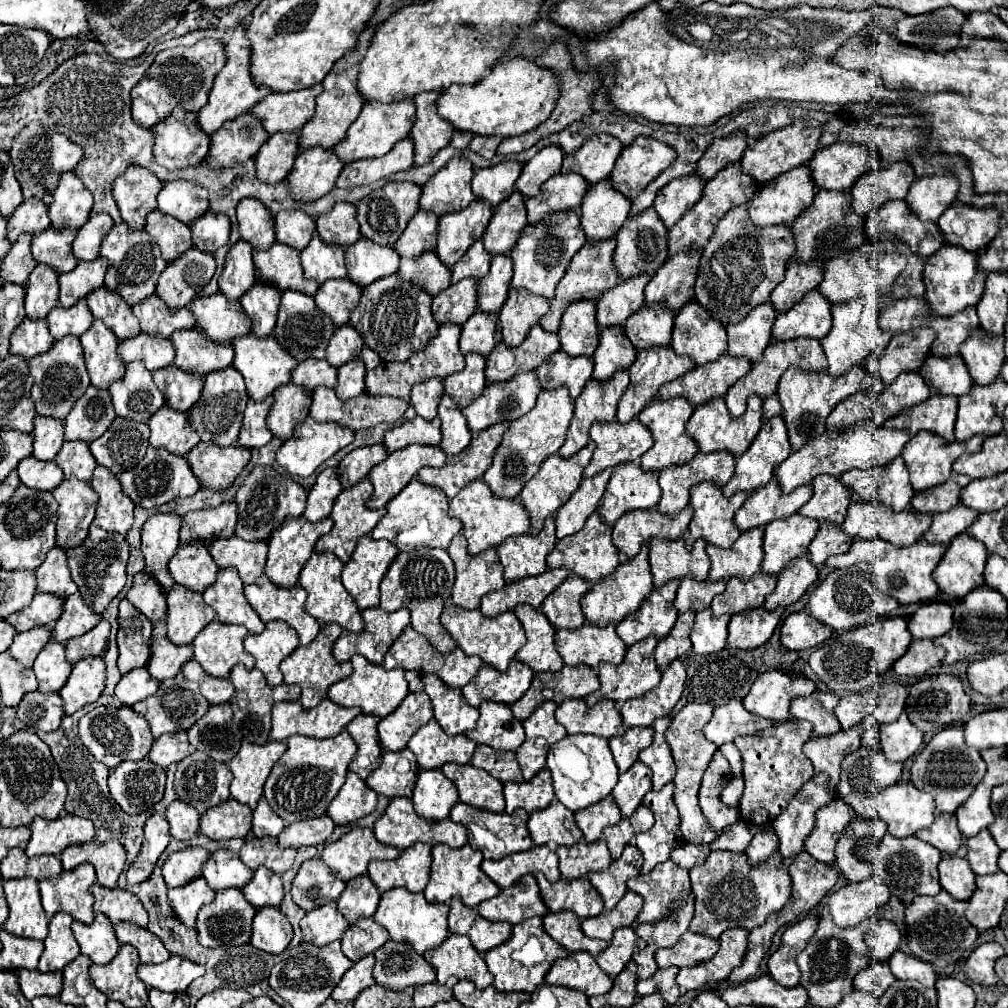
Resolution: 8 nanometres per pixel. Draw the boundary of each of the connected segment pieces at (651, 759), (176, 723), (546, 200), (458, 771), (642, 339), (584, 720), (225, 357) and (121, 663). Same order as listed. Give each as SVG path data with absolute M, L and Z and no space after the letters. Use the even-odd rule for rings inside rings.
M669 717L657 719L653 723L653 729L655 729L653 743L639 753L639 761L643 761L653 771L653 791L659 791L667 783L673 781L673 757L671 757L671 749L667 745L667 741L663 737L669 723L671 723Z
M179 673L177 677L163 681L155 695L151 695L145 701L135 703L133 709L145 717L145 721L149 723L149 727L153 731L153 737L157 739L157 737L161 737L165 733L175 733L175 731L189 729L195 721L199 721L207 713L209 703L207 703L207 699L203 699L203 695L199 695L199 687L195 687L195 683L187 681Z
M573 173L573 175L555 175L549 181L543 183L541 193L533 199L527 199L527 213L529 213L529 223L537 225L541 223L547 215L551 213L561 213L561 211L571 211L581 205L581 199L587 191L589 183Z
M445 763L441 767L447 779L451 779L459 791L459 799L471 807L487 809L501 813L505 809L503 785L495 777L491 777L483 769L475 769L473 765L457 765Z
M641 307L639 313L627 319L623 331L637 351L659 345L667 347L671 343L673 317L665 307Z
M569 699L557 707L555 717L569 735L591 733L609 739L625 733L621 713L611 699L603 699L593 707L587 707L583 699Z
M199 329L179 331L171 335L171 341L175 347L173 365L199 377L219 371L233 361L231 345L211 343L211 339L207 339L207 335L203 335Z
M127 599L119 603L119 659L117 669L121 673L129 673L131 669L145 667L149 661L149 637L151 637L151 621L137 611Z

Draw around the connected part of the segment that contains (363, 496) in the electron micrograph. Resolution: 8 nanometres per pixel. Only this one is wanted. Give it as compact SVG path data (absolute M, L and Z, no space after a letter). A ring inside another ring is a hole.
M363 479L361 483L353 485L351 489L345 489L339 493L339 497L335 499L335 505L333 505L333 511L331 511L331 519L333 519L333 529L331 533L319 537L317 545L315 545L315 551L317 553L333 553L337 555L343 563L347 563L351 559L351 553L359 541L359 537L367 535L373 531L373 527L379 523L379 519L385 515L385 509L367 509L365 507L365 501L373 495L373 485L369 479Z

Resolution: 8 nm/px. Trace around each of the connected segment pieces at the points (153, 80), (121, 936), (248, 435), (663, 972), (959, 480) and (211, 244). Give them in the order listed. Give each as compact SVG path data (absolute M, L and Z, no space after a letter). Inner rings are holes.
M203 39L191 47L173 47L157 53L147 75L131 89L131 115L141 127L153 129L159 121L167 119L173 109L197 113L205 103L213 87L213 79L225 65L225 51L217 39Z
M117 923L117 925L113 925L113 929L115 929L119 943L129 943L129 945L137 947L141 963L163 963L171 957L169 951L163 947L161 939L157 935L149 933L147 929L141 929L141 927L135 927L129 923Z
M267 397L265 401L261 403L247 403L247 409L245 409L245 419L243 419L243 425L241 425L241 433L239 433L239 439L237 439L237 445L239 447L247 447L247 449L255 449L255 447L263 447L267 445L273 435L271 431L267 429L265 425L265 417L269 413L269 407L271 407L273 399Z
M667 967L667 969L659 969L651 979L645 981L637 981L637 993L643 995L651 995L651 993L661 993L667 1005L675 1005L679 999L679 985L675 983L675 975L677 975L677 967Z
M951 475L947 483L941 483L935 487L935 491L923 491L923 495L915 495L911 499L911 509L919 513L943 513L949 511L959 503L959 493L961 489L969 483L967 475Z
M205 213L191 223L193 247L199 251L215 253L219 247L227 245L231 233L231 221L227 215L211 215Z

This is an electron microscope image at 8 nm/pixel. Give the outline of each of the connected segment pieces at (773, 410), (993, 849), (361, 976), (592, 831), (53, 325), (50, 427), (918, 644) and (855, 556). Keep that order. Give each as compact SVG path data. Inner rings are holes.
M775 395L771 399L763 401L763 423L767 423L771 417L781 415L781 407L779 407L779 399L775 399Z
M983 829L979 831L979 835L967 839L967 849L969 849L967 859L975 875L989 875L989 873L999 871L997 859L999 859L1001 849L997 847L989 829Z
M367 955L361 961L357 961L337 983L337 987L333 989L331 997L335 1001L353 1001L365 987L371 987L375 983L373 979L373 965L375 965L375 957Z
M611 795L587 809L575 813L575 821L577 821L579 829L583 831L583 837L587 843L601 839L603 829L619 823L619 819L621 819L621 813L619 813L619 807Z
M81 299L79 303L75 303L73 307L65 309L65 307L55 307L49 315L47 315L47 323L49 323L49 333L55 341L63 339L65 335L75 335L81 337L93 323L93 315L87 307L87 303Z
M37 417L33 437L35 437L33 457L41 461L53 461L65 441L63 439L63 421Z
M913 641L907 653L893 663L893 671L897 675L923 677L929 673L929 669L941 665L943 657L945 657L943 647L935 645L933 641Z
M857 539L857 541L853 541L847 555L831 555L827 559L827 565L829 567L843 567L845 561L849 561L849 565L859 562L870 564L871 575L873 575L877 590L881 591L883 595L895 597L899 601L899 605L909 607L909 605L915 605L915 603L931 601L939 595L939 587L933 581L931 573L937 567L937 563L941 561L943 553L945 553L943 545L931 545L925 539L919 539L911 547L903 547L903 549L891 547L889 543L883 543L883 541Z

